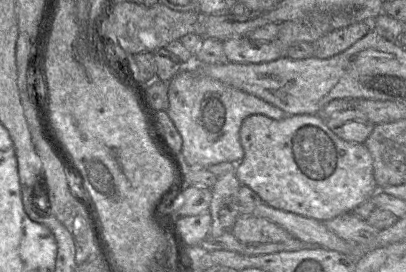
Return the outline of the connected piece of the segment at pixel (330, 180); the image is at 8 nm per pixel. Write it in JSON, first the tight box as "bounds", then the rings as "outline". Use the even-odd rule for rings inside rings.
{"bounds":[235,115,378,222],"outline":[[[250,115],[243,120],[239,136],[244,156],[235,166],[235,176],[241,185],[249,187],[275,209],[325,222],[352,212],[378,191],[373,158],[365,145],[343,141],[317,115],[293,115],[280,120]]]}

